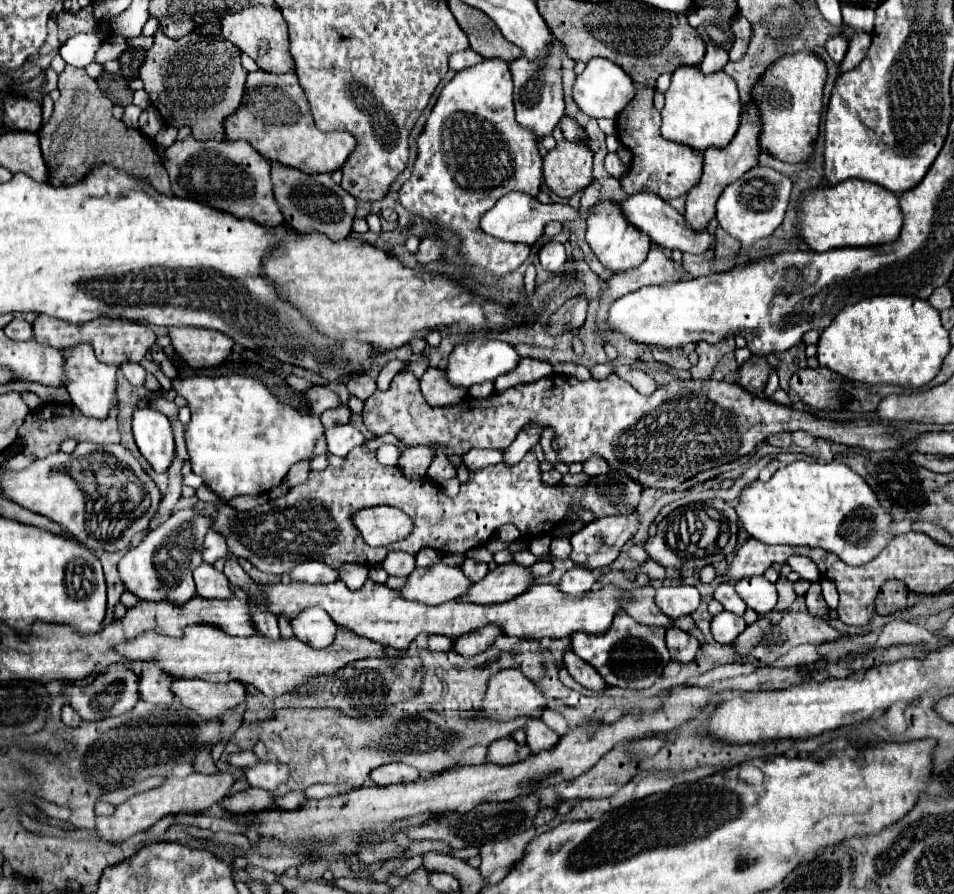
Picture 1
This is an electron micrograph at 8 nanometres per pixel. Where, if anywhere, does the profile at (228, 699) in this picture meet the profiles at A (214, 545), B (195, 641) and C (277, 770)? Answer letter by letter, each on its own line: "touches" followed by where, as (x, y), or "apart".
A: apart
B: touches (211, 681)
C: apart

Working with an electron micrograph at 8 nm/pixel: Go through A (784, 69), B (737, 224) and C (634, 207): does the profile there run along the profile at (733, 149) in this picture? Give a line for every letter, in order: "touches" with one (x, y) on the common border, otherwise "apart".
A: touches (760, 121)
B: touches (728, 185)
C: touches (692, 227)

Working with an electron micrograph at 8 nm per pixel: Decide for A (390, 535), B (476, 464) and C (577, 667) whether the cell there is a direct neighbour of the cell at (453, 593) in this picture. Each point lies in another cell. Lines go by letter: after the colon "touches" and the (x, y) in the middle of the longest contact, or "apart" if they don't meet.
A: apart
B: apart
C: apart

